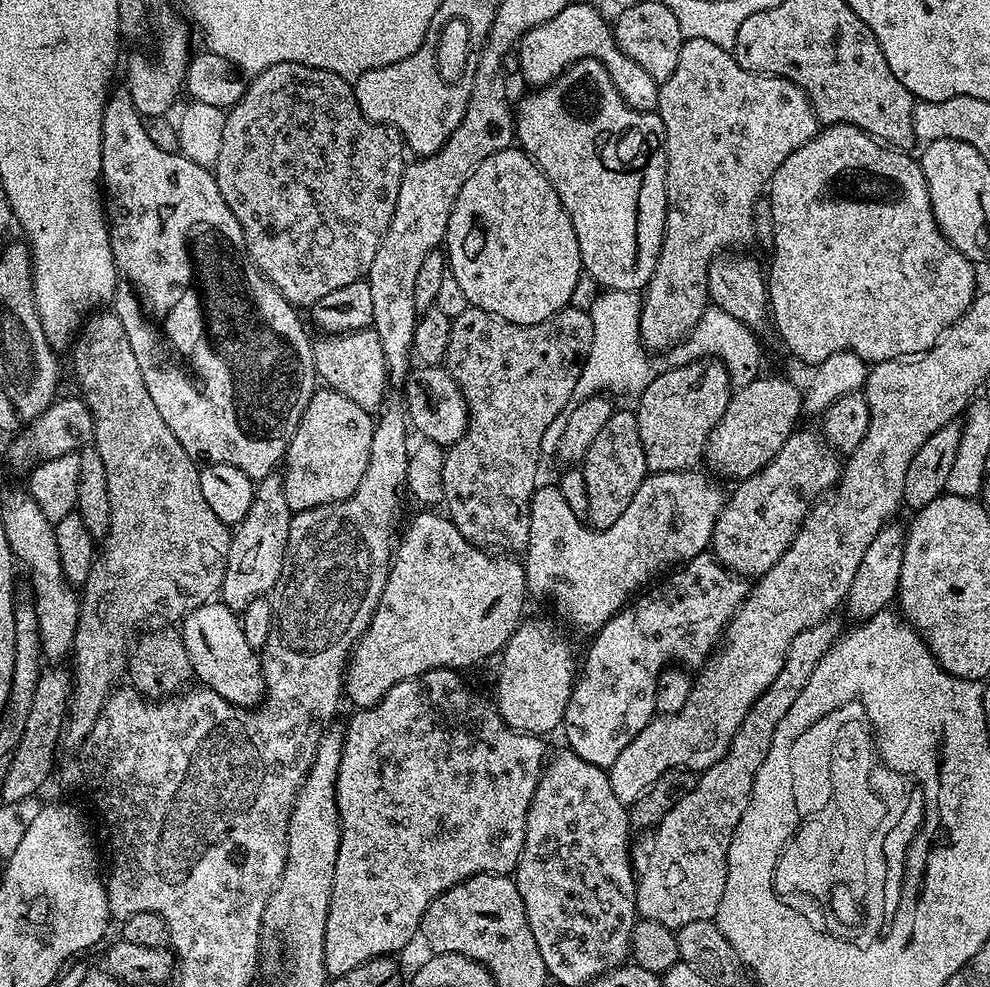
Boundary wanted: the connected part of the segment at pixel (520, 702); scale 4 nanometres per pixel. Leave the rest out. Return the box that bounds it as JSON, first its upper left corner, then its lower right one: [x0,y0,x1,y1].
[494,620,578,738]

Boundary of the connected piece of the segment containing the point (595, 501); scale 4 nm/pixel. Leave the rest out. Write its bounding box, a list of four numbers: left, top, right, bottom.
[582,411,649,530]

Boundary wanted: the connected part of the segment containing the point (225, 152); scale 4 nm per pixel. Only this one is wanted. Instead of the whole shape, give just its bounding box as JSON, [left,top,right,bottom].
[214,62,406,310]

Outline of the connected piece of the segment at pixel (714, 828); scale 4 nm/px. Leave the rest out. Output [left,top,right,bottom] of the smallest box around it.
[631,614,842,930]

